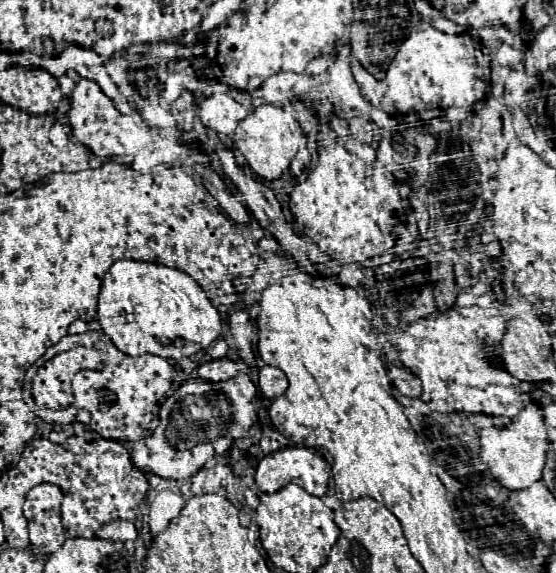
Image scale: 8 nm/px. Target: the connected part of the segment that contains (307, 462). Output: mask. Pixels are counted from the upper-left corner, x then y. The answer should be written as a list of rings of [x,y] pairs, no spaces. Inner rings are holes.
[[[283,447],[283,449],[271,451],[257,463],[257,469],[255,469],[255,485],[259,491],[265,491],[265,493],[273,493],[287,483],[297,483],[311,495],[317,495],[322,499],[327,492],[329,479],[330,469],[326,461],[307,447]]]

